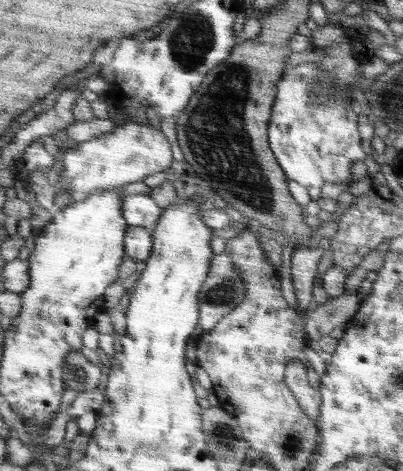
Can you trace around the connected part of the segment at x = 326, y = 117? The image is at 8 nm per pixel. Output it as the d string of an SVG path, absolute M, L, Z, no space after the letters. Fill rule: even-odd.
M315 63L299 64L289 67L284 72L279 83L277 83L275 103L273 103L271 119L268 123L268 142L286 177L291 181L297 181L299 185L303 185L312 200L317 201L321 197L321 187L325 183L343 185L344 191L347 191L354 182L351 166L355 161L363 161L367 154L361 148L361 139L356 123L358 116L351 109L351 103L345 101L347 97L345 97L343 91L335 91L335 103L333 105L325 103L317 105L311 99L311 92L315 88L315 74L319 74L318 65L315 65Z

